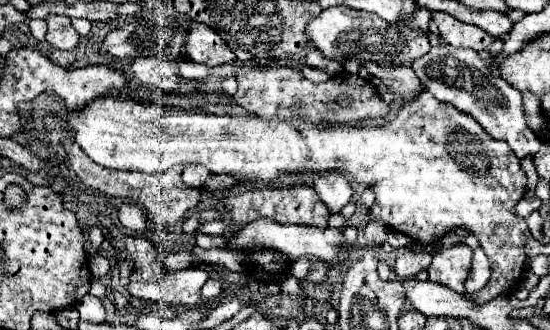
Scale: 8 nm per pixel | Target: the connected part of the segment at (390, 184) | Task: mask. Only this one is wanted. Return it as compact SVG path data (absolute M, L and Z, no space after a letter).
M103 95L103 97L97 97L95 101L87 103L87 107L83 109L75 109L75 111L65 111L61 115L55 115L55 121L65 129L69 131L75 141L79 143L79 147L101 167L107 167L107 169L123 169L123 171L143 171L143 173L161 173L169 167L175 167L175 165L203 165L207 167L211 173L227 173L231 175L233 179L237 181L251 181L251 179L263 179L263 181L271 181L275 177L281 177L281 175L299 175L299 173L311 173L311 175L323 175L325 171L329 169L341 169L345 173L349 173L357 183L363 183L367 189L371 189L377 197L377 201L373 203L373 207L367 211L367 221L375 221L375 219L381 219L389 229L395 229L407 237L411 237L413 241L427 241L427 239L433 239L435 235L441 235L453 227L467 227L469 231L473 231L481 243L481 247L485 249L487 257L491 259L491 277L487 284L479 291L473 293L472 301L478 305L485 305L487 301L495 299L497 295L507 295L507 293L513 293L513 289L517 287L517 283L521 281L523 277L523 271L525 271L525 261L527 261L527 255L523 251L523 245L525 245L525 237L529 235L529 229L527 229L527 223L525 221L517 221L515 217L515 205L519 199L523 199L525 195L525 183L527 183L527 177L525 177L525 171L521 169L521 159L515 157L515 153L509 149L507 143L503 141L495 141L491 139L491 135L471 117L467 117L467 113L459 113L459 109L455 109L453 105L447 105L443 101L437 101L437 121L419 121L415 125L379 125L379 127L373 127L373 125L367 125L367 127L351 127L351 125L337 125L337 123L327 123L327 121L321 121L321 123L313 123L313 121L307 121L307 119L301 119L301 117L291 117L291 119L261 119L261 117L255 117L255 115L215 115L215 113L209 113L209 111L203 111L203 109L181 109L181 107L165 107L161 111L161 107L153 105L153 103L143 103L143 101L137 101L137 99L131 99L131 97L123 97L123 95Z

